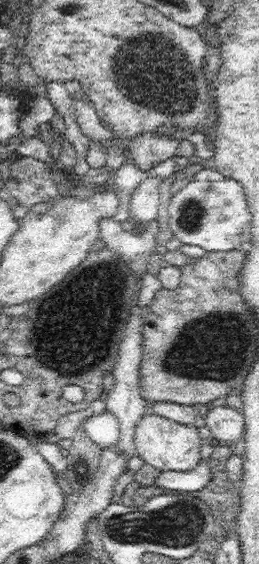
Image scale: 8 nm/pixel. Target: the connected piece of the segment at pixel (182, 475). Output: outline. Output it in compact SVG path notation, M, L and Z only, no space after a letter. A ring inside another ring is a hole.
M201 459L194 468L187 471L161 471L154 485L175 491L194 492L195 490L202 490L212 480L210 465L210 461Z

